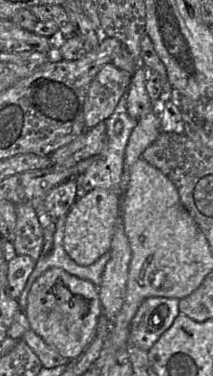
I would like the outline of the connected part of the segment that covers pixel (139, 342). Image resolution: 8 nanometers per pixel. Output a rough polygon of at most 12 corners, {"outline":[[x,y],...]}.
{"outline":[[145,299],[128,345],[148,351],[180,314],[179,300]]}

